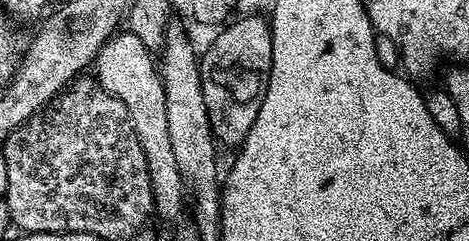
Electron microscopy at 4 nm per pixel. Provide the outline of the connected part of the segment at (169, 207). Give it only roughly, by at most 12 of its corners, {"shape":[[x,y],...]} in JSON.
{"shape":[[122,30],[92,68],[128,110],[156,216],[177,221],[188,193],[172,154],[160,68]]}

